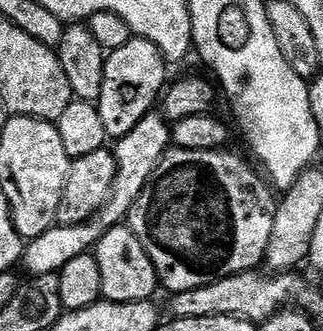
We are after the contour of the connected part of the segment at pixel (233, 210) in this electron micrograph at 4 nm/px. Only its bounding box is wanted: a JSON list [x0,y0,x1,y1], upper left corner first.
[128,149,276,292]

